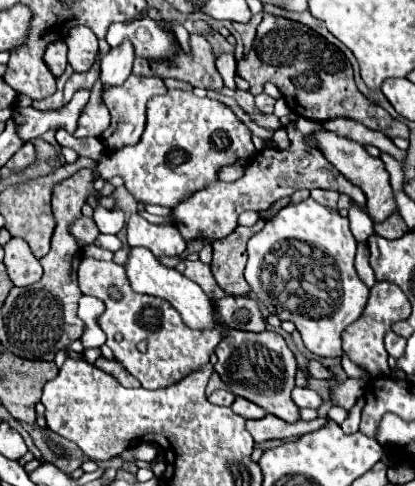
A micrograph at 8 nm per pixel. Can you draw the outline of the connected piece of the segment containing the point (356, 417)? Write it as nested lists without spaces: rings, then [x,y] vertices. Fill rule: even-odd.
[[[360,398],[355,405],[350,409],[346,420],[340,425],[345,434],[353,434],[359,431],[362,409],[365,405],[365,400]]]

